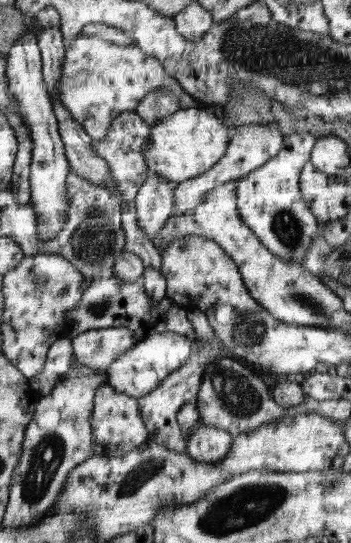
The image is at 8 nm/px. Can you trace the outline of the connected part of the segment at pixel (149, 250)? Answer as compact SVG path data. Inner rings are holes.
M133 199L133 201L128 201L128 204L124 205L125 207L122 208L121 213L122 230L124 230L124 253L131 252L140 257L144 265L144 271L148 270L148 268L153 268L161 272L161 251L154 246L153 241L150 240L150 238L144 234L144 230L140 228L140 224L138 224L140 220L138 220L138 216L136 216L136 201Z

